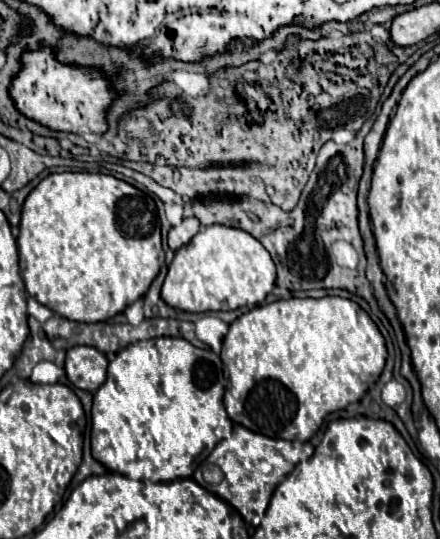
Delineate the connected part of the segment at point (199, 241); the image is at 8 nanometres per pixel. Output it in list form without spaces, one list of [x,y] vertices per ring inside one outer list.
[[[224,225],[202,227],[188,245],[176,251],[162,285],[162,299],[182,311],[234,311],[244,305],[258,305],[274,289],[276,265],[262,243],[250,233]]]

